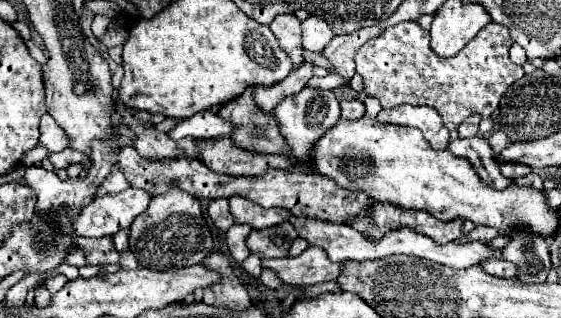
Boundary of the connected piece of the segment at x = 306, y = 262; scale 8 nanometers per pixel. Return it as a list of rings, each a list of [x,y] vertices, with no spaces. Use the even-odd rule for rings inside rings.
[[[318,246],[306,248],[296,258],[276,258],[276,260],[262,260],[264,268],[272,268],[284,284],[292,286],[314,286],[328,280],[336,280],[340,270],[344,270],[346,262],[332,262],[324,250]]]

